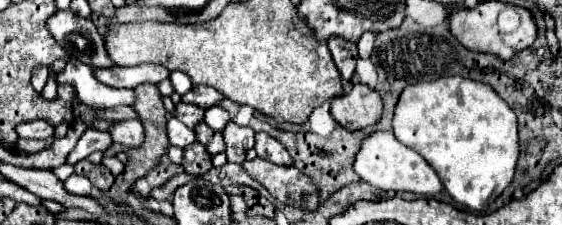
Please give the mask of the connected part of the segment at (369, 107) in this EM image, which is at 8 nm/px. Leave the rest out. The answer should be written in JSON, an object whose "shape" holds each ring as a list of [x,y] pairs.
{"shape":[[[356,83],[350,93],[334,97],[330,113],[348,131],[374,125],[382,115],[382,97],[368,85]]]}

